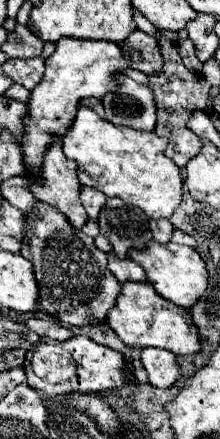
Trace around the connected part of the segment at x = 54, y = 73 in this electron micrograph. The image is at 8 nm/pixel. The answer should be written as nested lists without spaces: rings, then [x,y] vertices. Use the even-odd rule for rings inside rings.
[[[62,37],[56,43],[56,51],[46,59],[46,73],[42,81],[32,89],[28,99],[28,121],[22,141],[28,173],[38,173],[42,153],[46,145],[50,145],[52,135],[64,135],[72,125],[80,99],[94,95],[102,99],[106,93],[114,93],[118,89],[118,77],[124,75],[124,69],[130,69],[138,61],[142,61],[140,53],[124,53],[122,45],[114,41]]]

